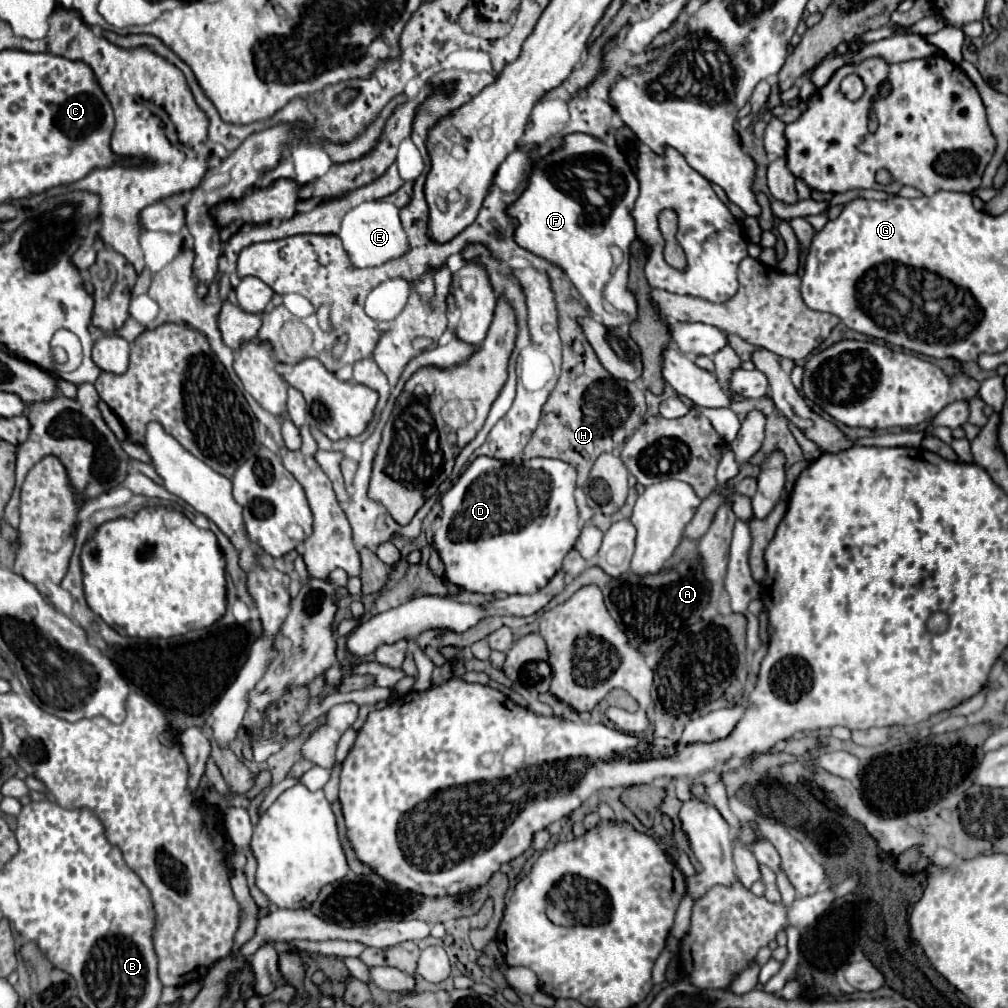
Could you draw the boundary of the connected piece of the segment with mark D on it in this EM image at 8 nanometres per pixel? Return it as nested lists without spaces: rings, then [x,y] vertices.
[[[487,456],[475,458],[457,484],[441,498],[443,510],[439,523],[442,526],[435,530],[434,539],[441,562],[445,564],[447,580],[467,592],[483,594],[531,594],[543,588],[559,572],[565,554],[575,546],[581,532],[579,510],[573,496],[575,478],[575,468],[563,460],[535,458],[535,468],[527,468]]]

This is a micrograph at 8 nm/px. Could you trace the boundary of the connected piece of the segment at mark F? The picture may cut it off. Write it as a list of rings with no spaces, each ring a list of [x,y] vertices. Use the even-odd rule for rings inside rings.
[[[577,132],[563,136],[563,142],[557,150],[531,164],[527,188],[513,204],[505,208],[507,216],[519,222],[513,232],[515,242],[521,248],[559,266],[571,280],[571,284],[577,288],[581,298],[589,304],[593,316],[609,328],[621,326],[623,322],[631,324],[633,320],[637,320],[637,302],[627,288],[629,244],[635,240],[635,222],[631,218],[631,208],[637,196],[639,182],[615,138],[595,138]],[[611,246],[617,246],[623,252],[623,258],[615,260]]]

